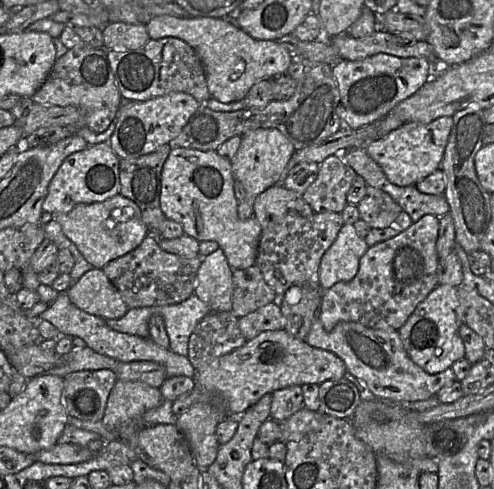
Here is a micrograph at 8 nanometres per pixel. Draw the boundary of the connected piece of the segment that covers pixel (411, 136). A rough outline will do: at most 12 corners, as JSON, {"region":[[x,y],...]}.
{"region":[[451,116],[408,122],[366,150],[391,183],[441,167]]}

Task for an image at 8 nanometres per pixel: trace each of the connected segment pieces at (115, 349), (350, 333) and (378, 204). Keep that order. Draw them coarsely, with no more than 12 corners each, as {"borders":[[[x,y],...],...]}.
{"borders":[[[61,293],[39,318],[119,362],[152,361],[193,379],[186,356],[111,329]],[[316,317],[305,341],[340,357],[375,400],[407,405],[457,380],[429,374],[398,331]],[[370,185],[357,207],[371,228],[392,226],[403,211]]]}

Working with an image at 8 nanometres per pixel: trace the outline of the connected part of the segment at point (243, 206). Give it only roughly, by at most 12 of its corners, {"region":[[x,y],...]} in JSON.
{"region":[[276,128],[242,136],[231,160],[246,190],[238,216],[281,179],[295,153]]}

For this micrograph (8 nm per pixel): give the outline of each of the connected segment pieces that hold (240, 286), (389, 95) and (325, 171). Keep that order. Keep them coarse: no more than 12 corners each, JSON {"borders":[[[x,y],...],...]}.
{"borders":[[[256,264],[234,269],[231,312],[241,318],[278,295]],[[385,53],[332,67],[350,129],[385,117],[436,74]],[[338,156],[319,164],[301,198],[315,213],[342,213],[357,173]]]}

